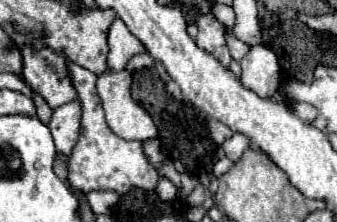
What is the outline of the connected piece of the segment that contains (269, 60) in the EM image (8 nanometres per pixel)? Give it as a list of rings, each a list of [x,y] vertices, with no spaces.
[[[255,45],[241,59],[241,69],[243,85],[253,89],[259,97],[271,99],[273,93],[279,89],[279,61],[269,47]]]

